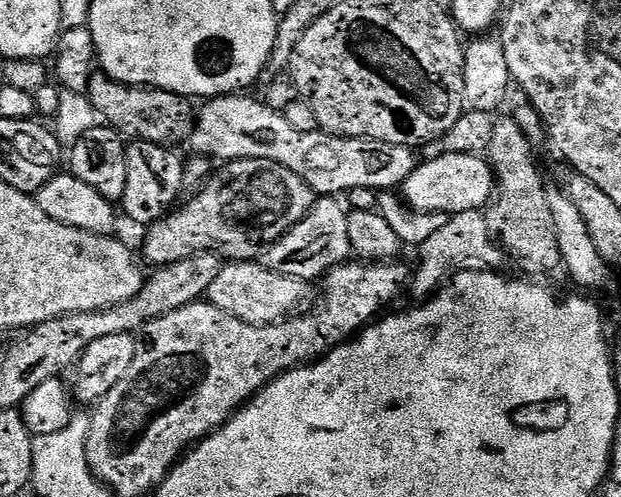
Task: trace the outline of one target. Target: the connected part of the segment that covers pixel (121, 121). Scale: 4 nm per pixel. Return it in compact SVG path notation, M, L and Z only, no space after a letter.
M101 72L91 75L86 94L96 112L100 112L103 123L118 131L123 139L173 147L174 142L185 143L194 131L196 106L189 97L158 90L155 86L129 86Z

